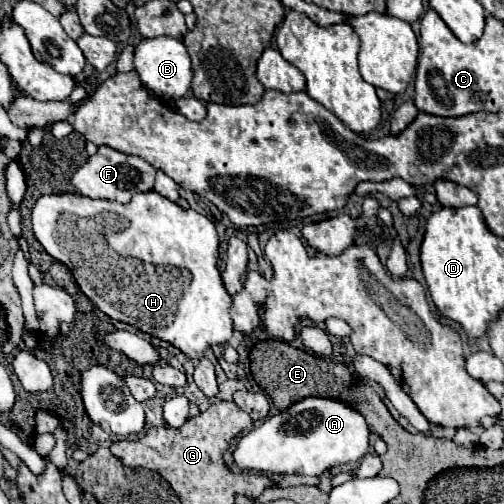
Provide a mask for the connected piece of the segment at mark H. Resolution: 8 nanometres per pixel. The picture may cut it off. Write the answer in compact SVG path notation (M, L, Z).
M156 191L136 193L128 205L90 199L78 193L54 193L42 195L36 201L32 209L32 231L40 245L72 271L84 295L108 317L172 343L190 359L200 357L208 345L224 345L232 337L232 297L224 289L218 271L214 223L204 215L192 209L186 211Z

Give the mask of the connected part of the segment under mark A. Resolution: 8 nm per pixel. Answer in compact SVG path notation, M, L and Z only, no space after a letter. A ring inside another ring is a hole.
M304 397L268 417L238 441L234 461L240 469L266 475L320 475L332 467L358 463L370 447L370 429L360 411L336 397Z

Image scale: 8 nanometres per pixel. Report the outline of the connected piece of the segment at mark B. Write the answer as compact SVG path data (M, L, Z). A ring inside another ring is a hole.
M174 37L142 39L134 51L134 67L136 67L142 83L156 97L160 97L164 101L176 101L176 99L184 97L190 89L190 81L192 81L190 57L188 57L188 51L180 39L174 39Z

